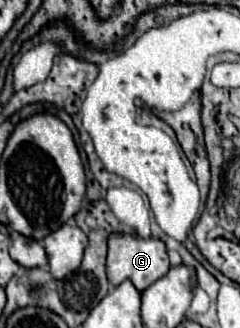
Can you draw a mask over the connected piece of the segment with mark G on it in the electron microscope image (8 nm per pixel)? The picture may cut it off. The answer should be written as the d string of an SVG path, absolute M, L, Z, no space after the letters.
M110 236L108 240L108 262L106 262L106 274L108 274L108 282L112 286L122 284L124 280L130 280L134 284L134 288L138 292L146 290L152 282L160 280L162 276L166 276L166 272L170 270L170 262L168 262L168 252L164 242L148 238L148 240L140 240L136 236Z

